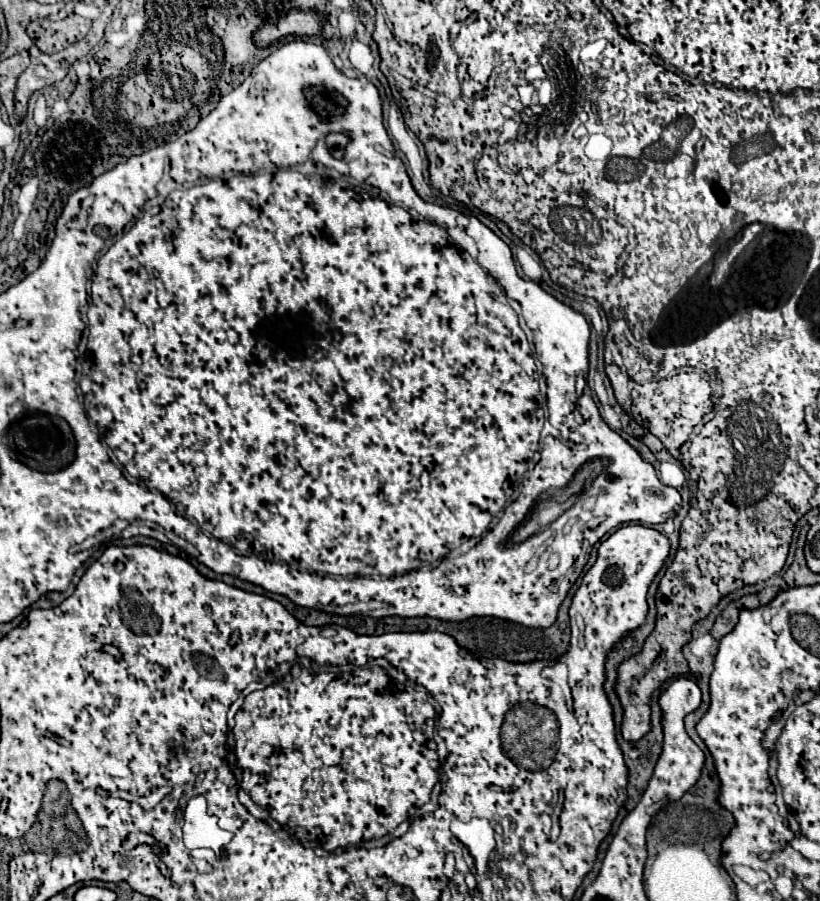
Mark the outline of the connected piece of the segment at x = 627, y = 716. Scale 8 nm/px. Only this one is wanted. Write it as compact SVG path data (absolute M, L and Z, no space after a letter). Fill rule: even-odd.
M710 532L704 544L698 546L698 552L694 550L694 554L678 554L674 558L670 570L664 574L660 582L660 590L656 592L658 620L654 632L644 642L642 652L630 660L624 660L618 668L620 678L616 692L624 708L622 734L630 742L636 742L650 732L650 698L654 690L674 676L690 676L688 662L682 654L682 646L688 644L692 638L692 624L710 614L710 610L720 602L718 592L722 592L722 588L718 588L718 580L722 580L722 568L718 568L716 542L718 534Z

